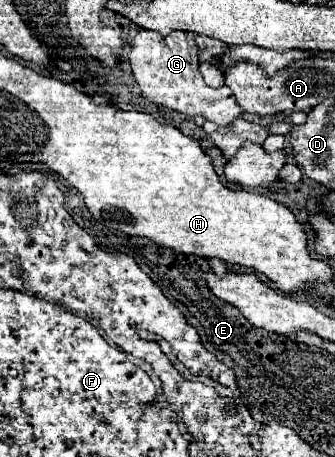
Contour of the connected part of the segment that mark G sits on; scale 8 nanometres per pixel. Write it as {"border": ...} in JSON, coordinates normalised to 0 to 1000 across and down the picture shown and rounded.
{"border":[[[412,63],[412,72],[400,77],[400,85],[388,94],[382,133],[394,142],[406,182],[424,195],[424,208],[454,225],[537,243],[561,256],[609,252],[621,265],[633,265],[645,274],[681,274],[710,252],[734,252],[740,265],[764,265],[764,269],[794,269],[794,274],[812,269],[812,256],[740,252],[740,247],[716,243],[693,199],[681,199],[675,186],[657,190],[657,199],[645,199],[609,182],[609,173],[591,155],[585,98],[549,68],[513,68],[507,77],[472,77],[466,68]]]}

